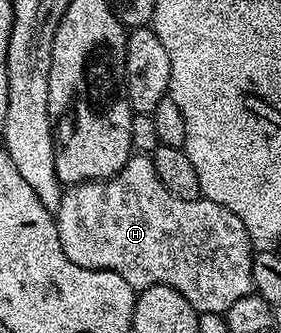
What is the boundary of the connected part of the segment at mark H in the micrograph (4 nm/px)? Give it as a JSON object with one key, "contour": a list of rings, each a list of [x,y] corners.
{"contour":[[[132,155],[115,177],[69,186],[59,200],[56,220],[64,255],[68,255],[72,263],[85,269],[112,271],[135,291],[153,285],[172,287],[172,291],[180,291],[180,295],[184,295],[184,299],[188,299],[202,315],[225,314],[236,299],[244,299],[244,295],[255,292],[252,267],[256,249],[244,223],[240,223],[228,207],[220,207],[220,203],[176,199],[176,195],[160,183],[153,156]]]}

